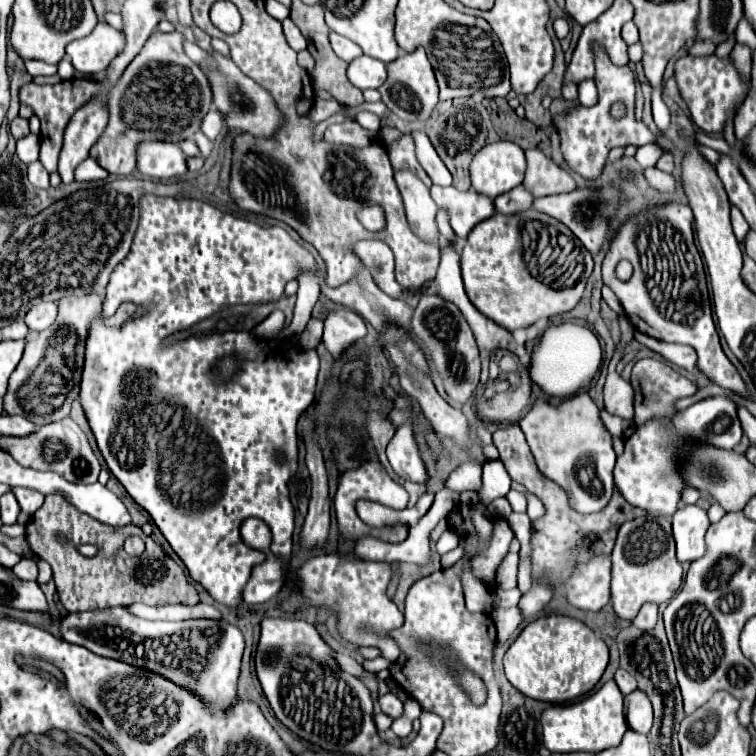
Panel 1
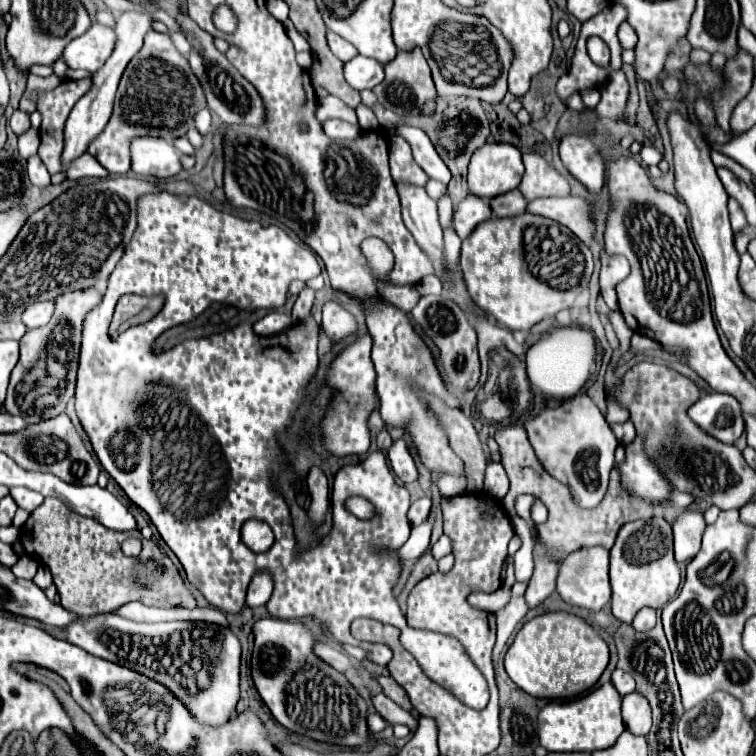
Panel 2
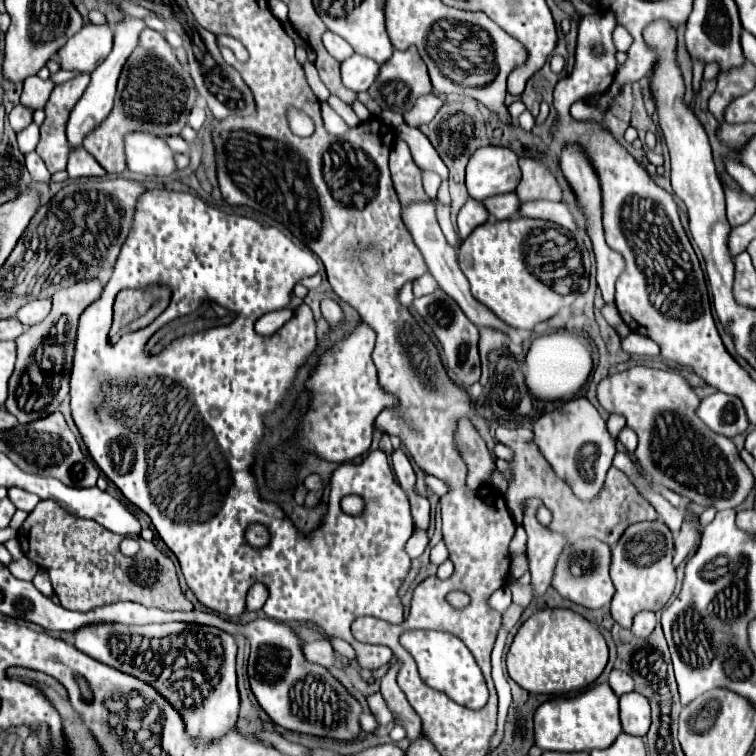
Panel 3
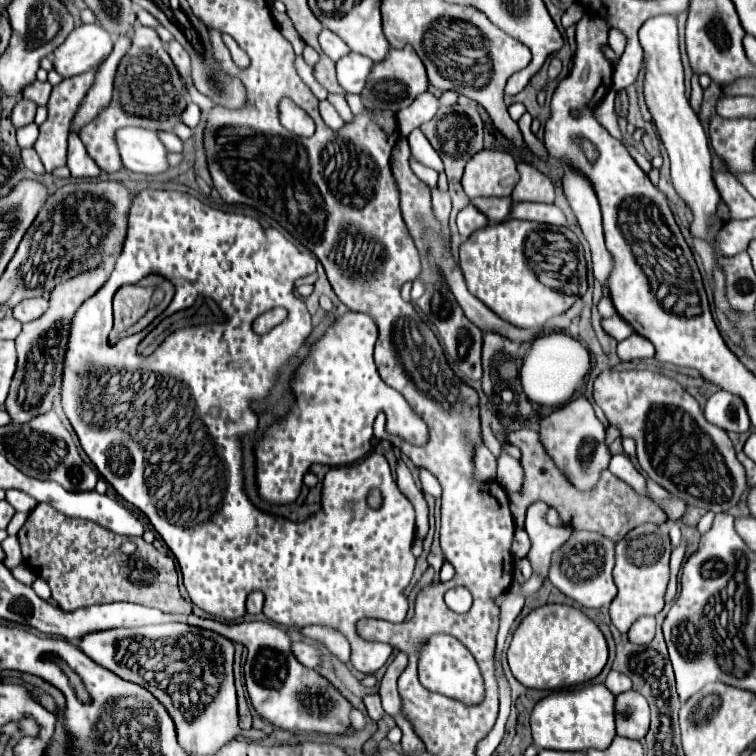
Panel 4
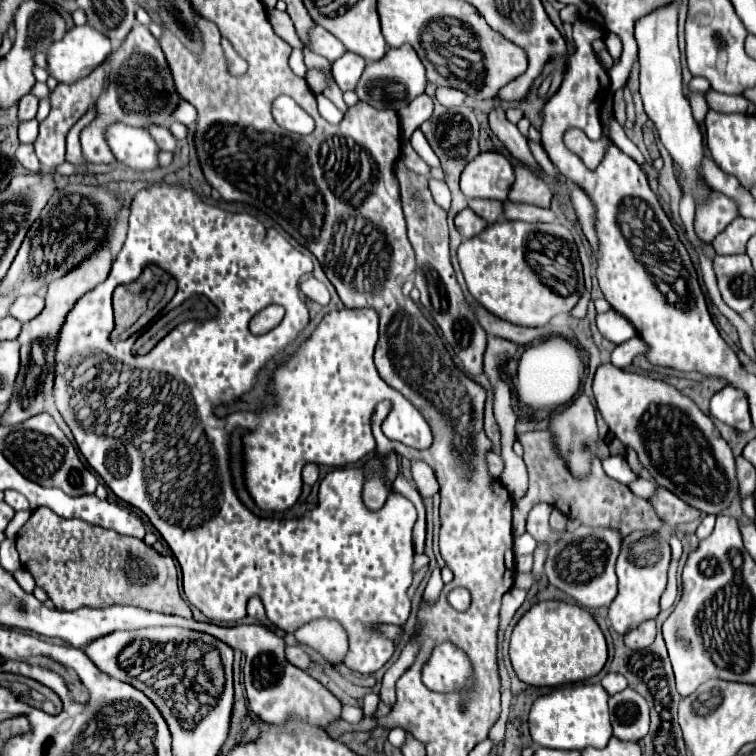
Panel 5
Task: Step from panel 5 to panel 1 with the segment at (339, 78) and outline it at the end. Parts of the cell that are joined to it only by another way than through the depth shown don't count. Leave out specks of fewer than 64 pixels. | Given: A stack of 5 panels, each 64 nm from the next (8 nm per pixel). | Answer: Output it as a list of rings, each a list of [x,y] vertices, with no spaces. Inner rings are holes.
[[[360,56],[360,58],[356,58],[356,60],[352,60],[348,64],[346,76],[360,90],[378,88],[386,80],[386,64],[380,62],[380,60],[376,60],[376,58]]]

